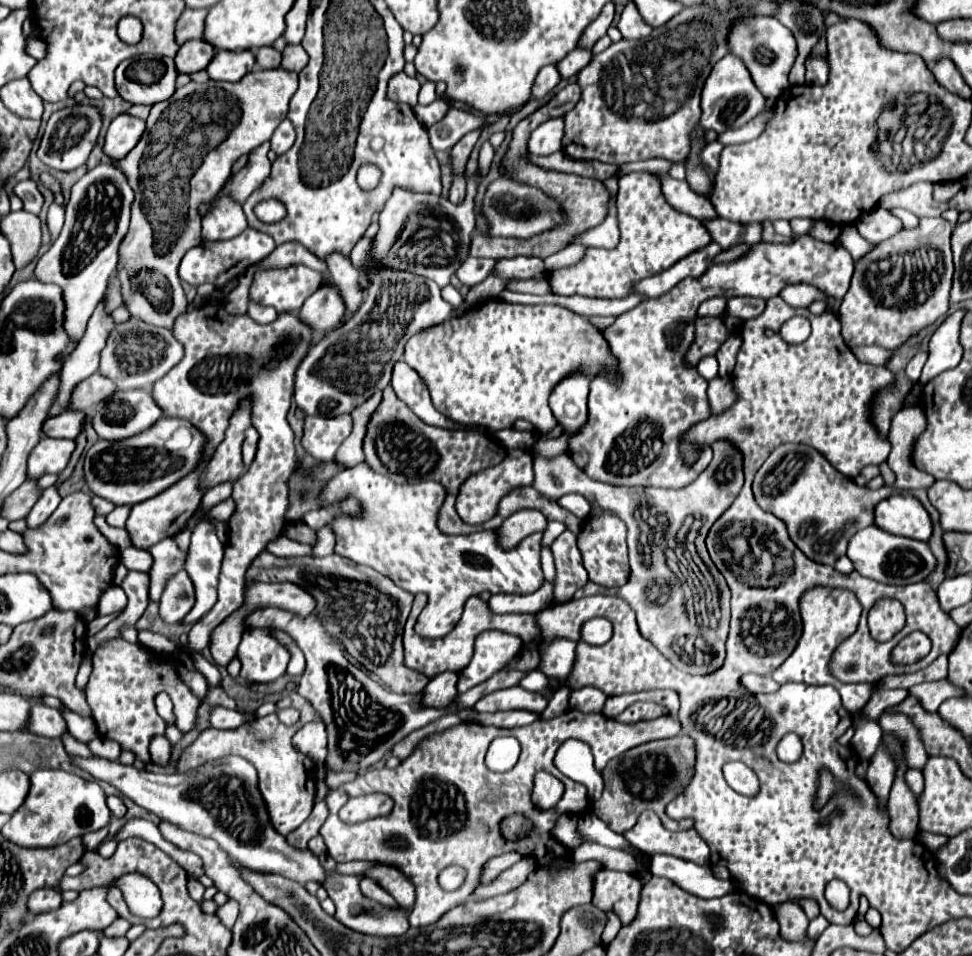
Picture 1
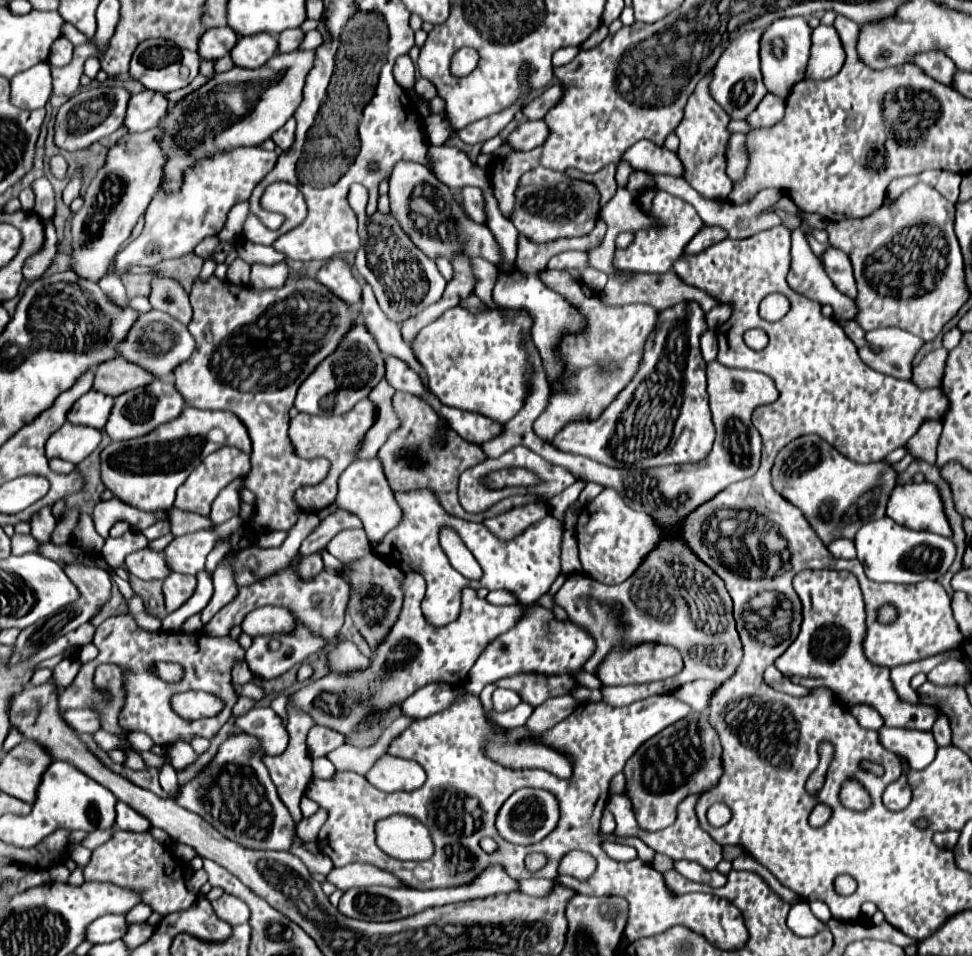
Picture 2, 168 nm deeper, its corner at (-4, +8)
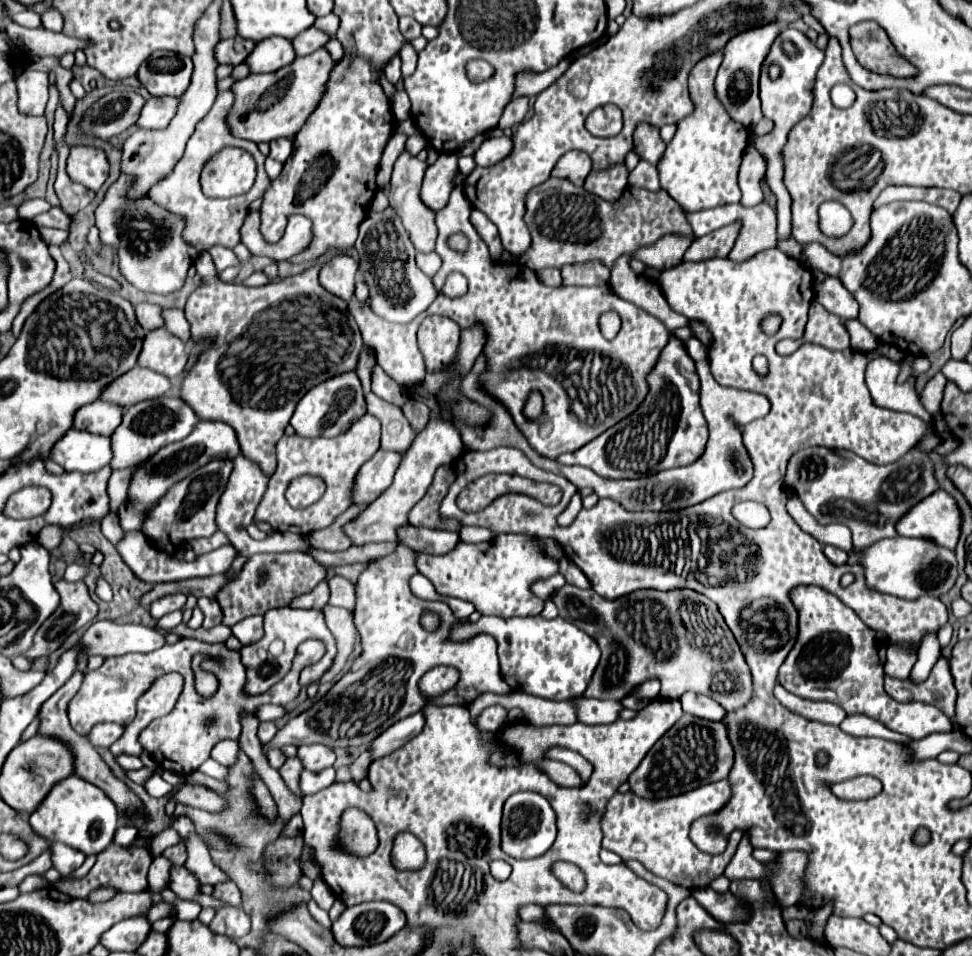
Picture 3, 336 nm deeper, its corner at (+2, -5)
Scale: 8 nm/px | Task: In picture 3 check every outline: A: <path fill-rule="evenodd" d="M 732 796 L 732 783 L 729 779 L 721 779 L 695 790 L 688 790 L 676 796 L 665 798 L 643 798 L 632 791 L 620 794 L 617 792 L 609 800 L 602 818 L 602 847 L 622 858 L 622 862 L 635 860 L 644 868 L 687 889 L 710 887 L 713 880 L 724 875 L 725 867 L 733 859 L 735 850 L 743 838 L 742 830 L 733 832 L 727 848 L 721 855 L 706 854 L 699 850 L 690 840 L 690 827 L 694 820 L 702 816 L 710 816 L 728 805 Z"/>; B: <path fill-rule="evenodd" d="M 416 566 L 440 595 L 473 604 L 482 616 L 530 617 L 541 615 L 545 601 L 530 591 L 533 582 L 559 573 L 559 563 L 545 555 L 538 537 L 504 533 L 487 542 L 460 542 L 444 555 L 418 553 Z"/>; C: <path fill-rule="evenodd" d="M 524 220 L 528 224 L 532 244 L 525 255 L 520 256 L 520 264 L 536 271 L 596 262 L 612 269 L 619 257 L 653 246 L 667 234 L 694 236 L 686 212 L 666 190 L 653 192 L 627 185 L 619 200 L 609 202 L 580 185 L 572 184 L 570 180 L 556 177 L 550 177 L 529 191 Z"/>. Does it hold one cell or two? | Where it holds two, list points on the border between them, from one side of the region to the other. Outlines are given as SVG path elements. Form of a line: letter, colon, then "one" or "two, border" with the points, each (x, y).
A: one
B: one
C: one

